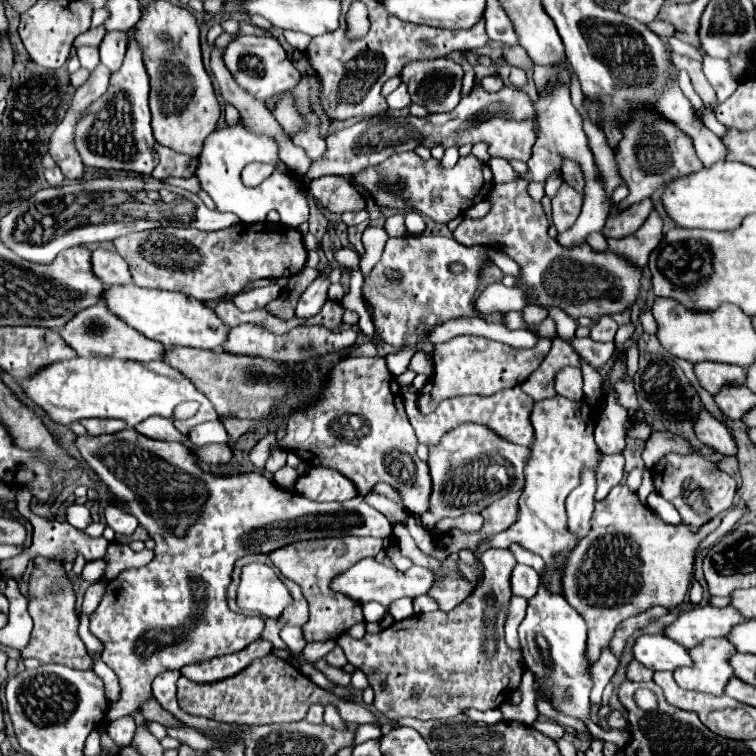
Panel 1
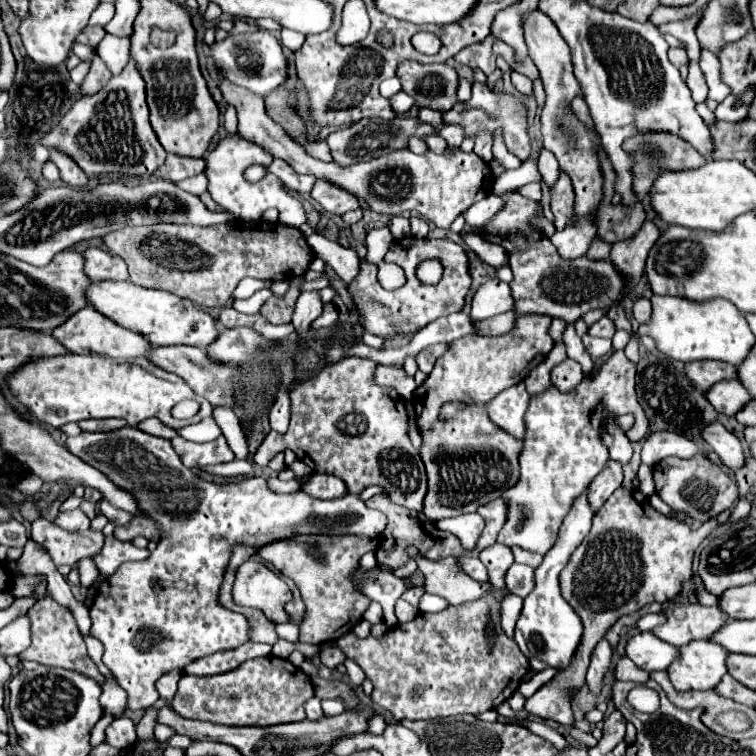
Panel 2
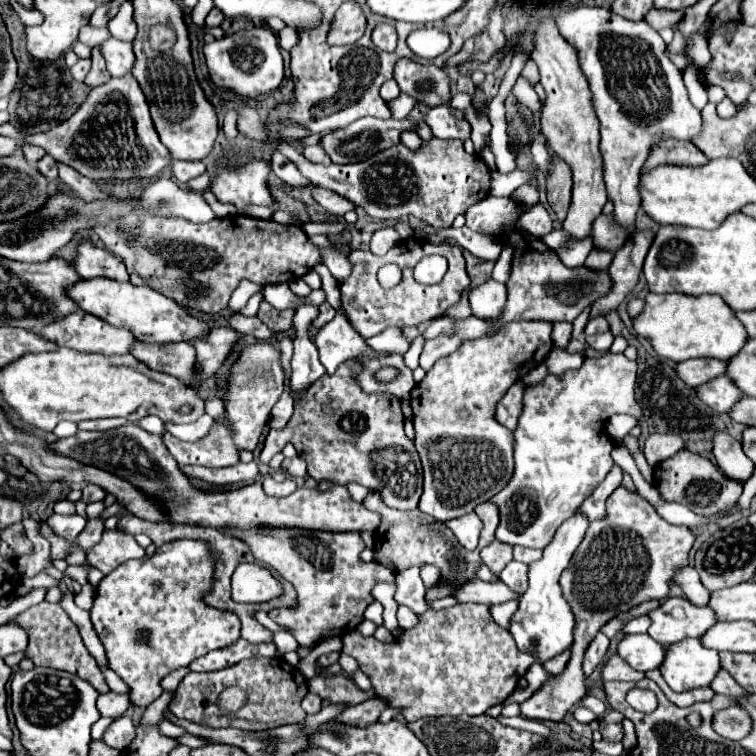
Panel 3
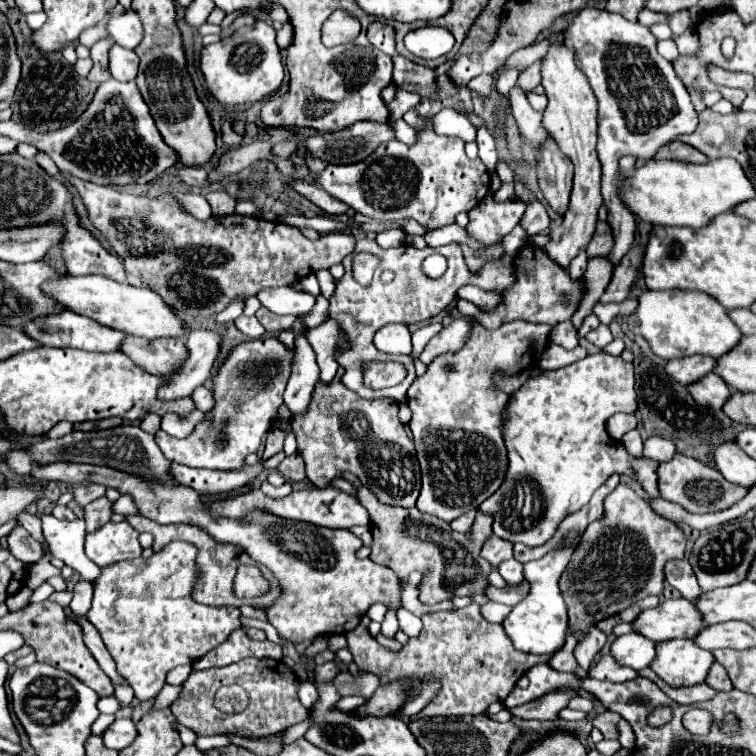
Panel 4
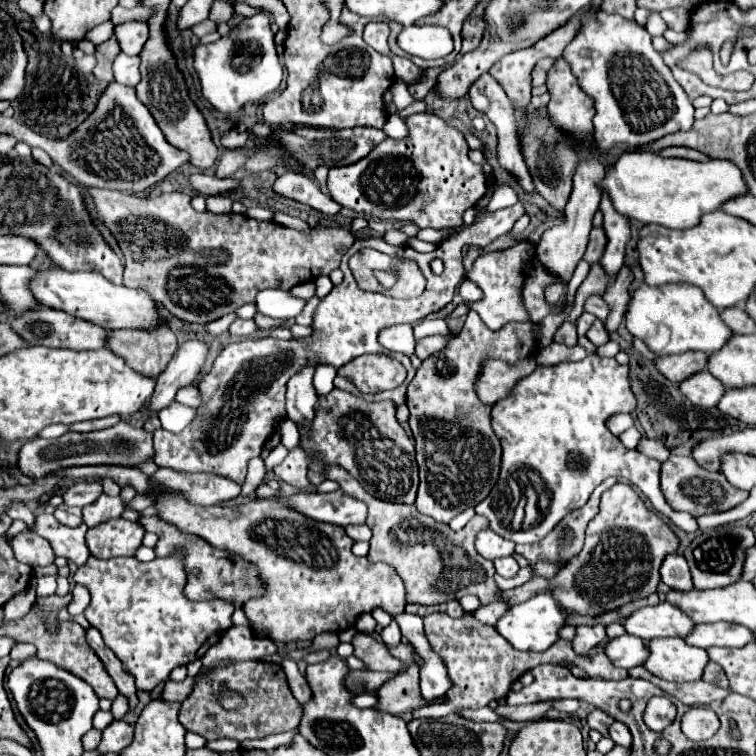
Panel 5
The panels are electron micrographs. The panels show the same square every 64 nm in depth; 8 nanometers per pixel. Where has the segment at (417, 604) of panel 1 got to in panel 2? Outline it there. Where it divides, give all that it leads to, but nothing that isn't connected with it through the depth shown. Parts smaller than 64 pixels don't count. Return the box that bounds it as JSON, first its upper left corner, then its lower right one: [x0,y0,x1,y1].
[418,593,448,613]

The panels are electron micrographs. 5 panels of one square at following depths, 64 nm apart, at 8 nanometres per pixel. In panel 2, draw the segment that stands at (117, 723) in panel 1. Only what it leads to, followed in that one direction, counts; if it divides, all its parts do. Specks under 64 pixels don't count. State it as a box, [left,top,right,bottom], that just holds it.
[106,716,136,750]

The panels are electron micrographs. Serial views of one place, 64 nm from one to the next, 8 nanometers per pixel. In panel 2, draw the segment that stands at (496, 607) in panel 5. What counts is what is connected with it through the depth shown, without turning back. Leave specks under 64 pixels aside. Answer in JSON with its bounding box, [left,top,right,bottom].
[502,594,524,638]

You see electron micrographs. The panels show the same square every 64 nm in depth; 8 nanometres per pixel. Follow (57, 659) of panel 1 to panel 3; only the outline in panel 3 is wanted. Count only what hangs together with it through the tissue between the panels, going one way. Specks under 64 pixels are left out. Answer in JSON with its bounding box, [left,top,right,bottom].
[12,602,108,694]

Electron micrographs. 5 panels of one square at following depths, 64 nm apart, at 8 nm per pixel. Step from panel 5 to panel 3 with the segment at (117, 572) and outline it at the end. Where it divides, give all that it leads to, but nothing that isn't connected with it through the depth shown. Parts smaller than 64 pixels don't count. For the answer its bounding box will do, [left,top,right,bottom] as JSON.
[90,538,240,706]

